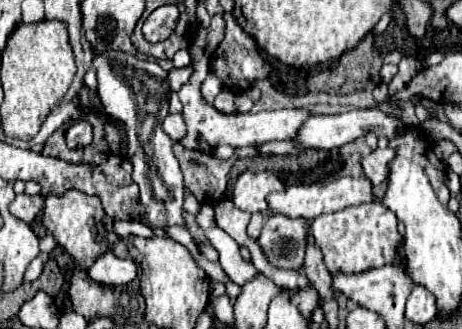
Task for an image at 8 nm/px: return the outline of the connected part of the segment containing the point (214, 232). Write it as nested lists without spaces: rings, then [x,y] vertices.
[[[202,205],[198,213],[198,225],[204,229],[206,237],[212,241],[214,249],[220,253],[220,265],[226,271],[226,275],[238,283],[244,285],[252,281],[258,275],[258,269],[252,263],[246,263],[240,255],[240,247],[234,239],[230,239],[216,223],[214,223],[214,209],[212,205]]]

